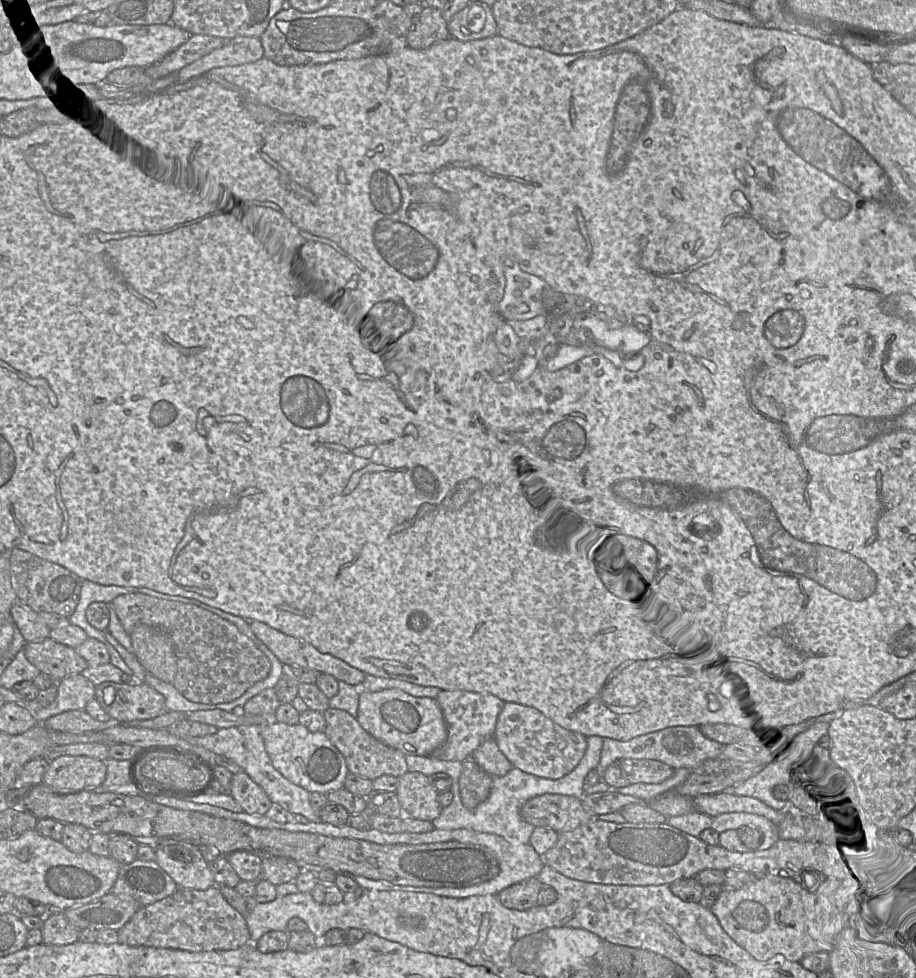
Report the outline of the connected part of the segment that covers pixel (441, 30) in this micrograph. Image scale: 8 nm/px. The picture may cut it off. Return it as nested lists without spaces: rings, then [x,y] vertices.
[[[428,6],[411,17],[406,35],[407,46],[421,50],[448,37],[450,33],[442,9]]]

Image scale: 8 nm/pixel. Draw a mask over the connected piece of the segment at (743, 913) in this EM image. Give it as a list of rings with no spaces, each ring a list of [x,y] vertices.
[[[785,873],[755,876],[739,889],[723,887],[710,909],[725,932],[756,960],[767,961],[781,954],[799,962],[813,952],[830,953],[836,937],[868,913],[848,900],[844,879],[827,877],[815,892],[810,892]]]

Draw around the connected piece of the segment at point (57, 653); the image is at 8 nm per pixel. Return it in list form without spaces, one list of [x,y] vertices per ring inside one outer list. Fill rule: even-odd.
[[[50,637],[26,642],[24,650],[28,661],[55,682],[73,674],[80,674],[89,666],[73,647]]]

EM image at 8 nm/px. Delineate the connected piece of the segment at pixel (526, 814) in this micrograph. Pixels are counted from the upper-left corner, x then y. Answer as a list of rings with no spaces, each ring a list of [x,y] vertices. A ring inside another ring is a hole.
[[[549,793],[524,802],[520,815],[535,827],[549,827],[558,833],[593,818],[584,808],[582,797]]]

